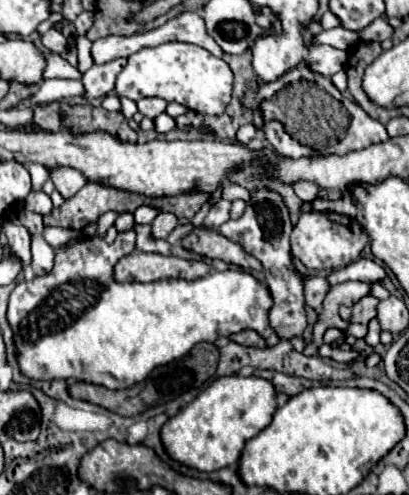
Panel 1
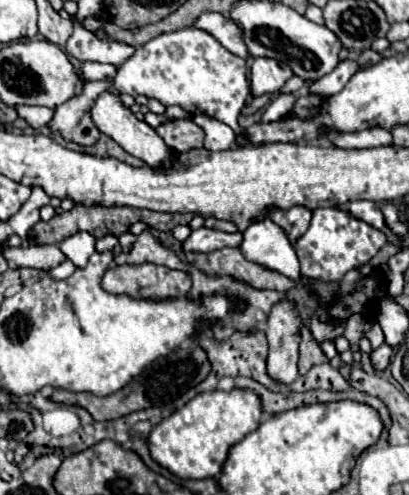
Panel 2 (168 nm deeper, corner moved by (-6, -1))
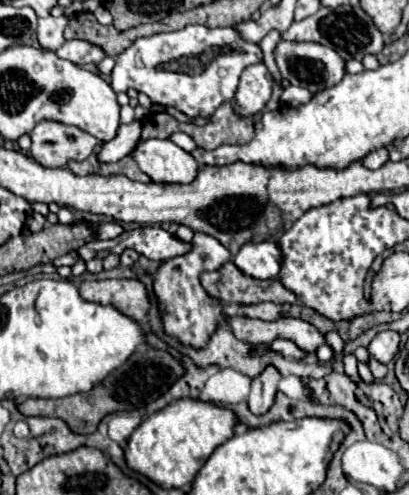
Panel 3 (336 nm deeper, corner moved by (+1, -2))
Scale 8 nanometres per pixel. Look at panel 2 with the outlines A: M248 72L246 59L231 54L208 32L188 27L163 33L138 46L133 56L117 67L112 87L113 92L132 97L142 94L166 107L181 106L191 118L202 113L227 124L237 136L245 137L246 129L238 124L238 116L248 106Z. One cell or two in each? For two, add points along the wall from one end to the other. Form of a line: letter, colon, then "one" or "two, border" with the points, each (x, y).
A: one

